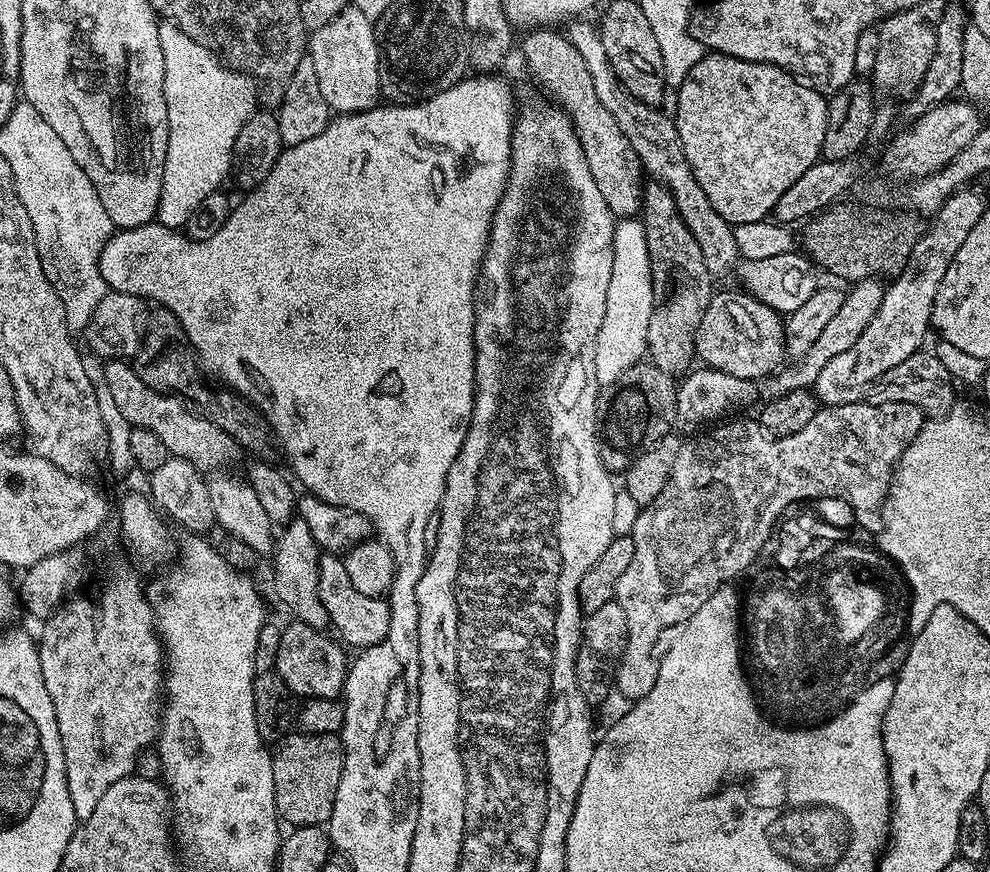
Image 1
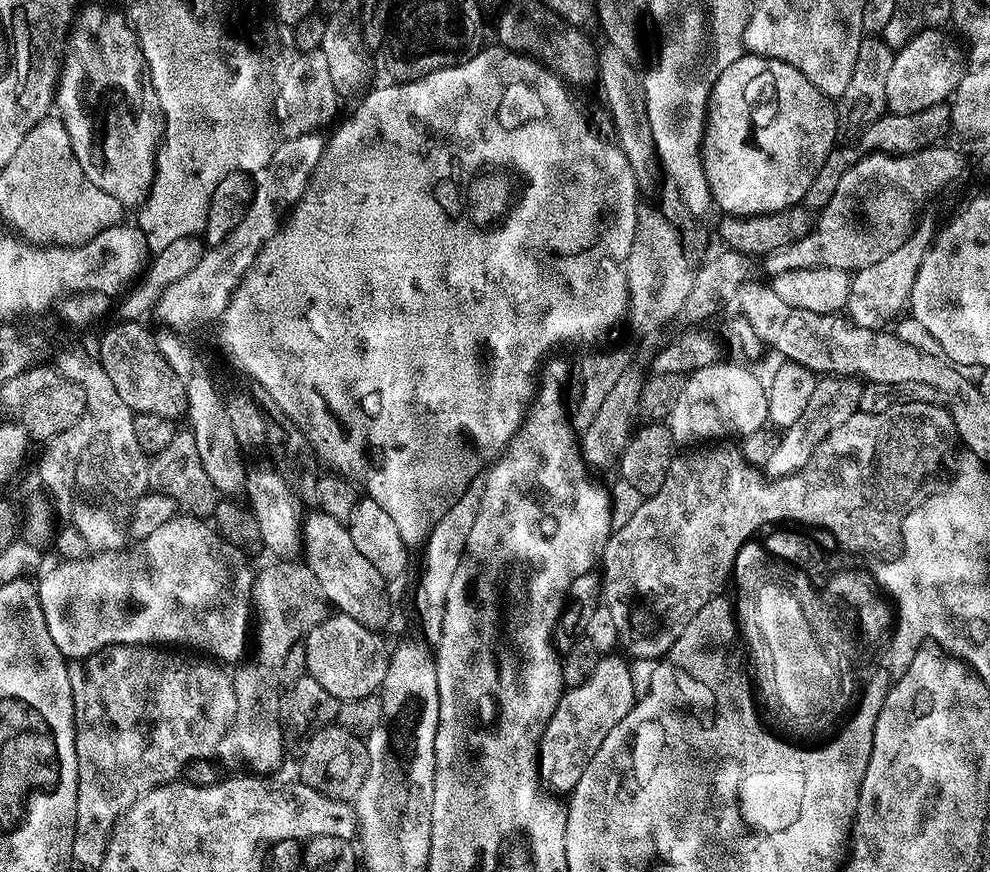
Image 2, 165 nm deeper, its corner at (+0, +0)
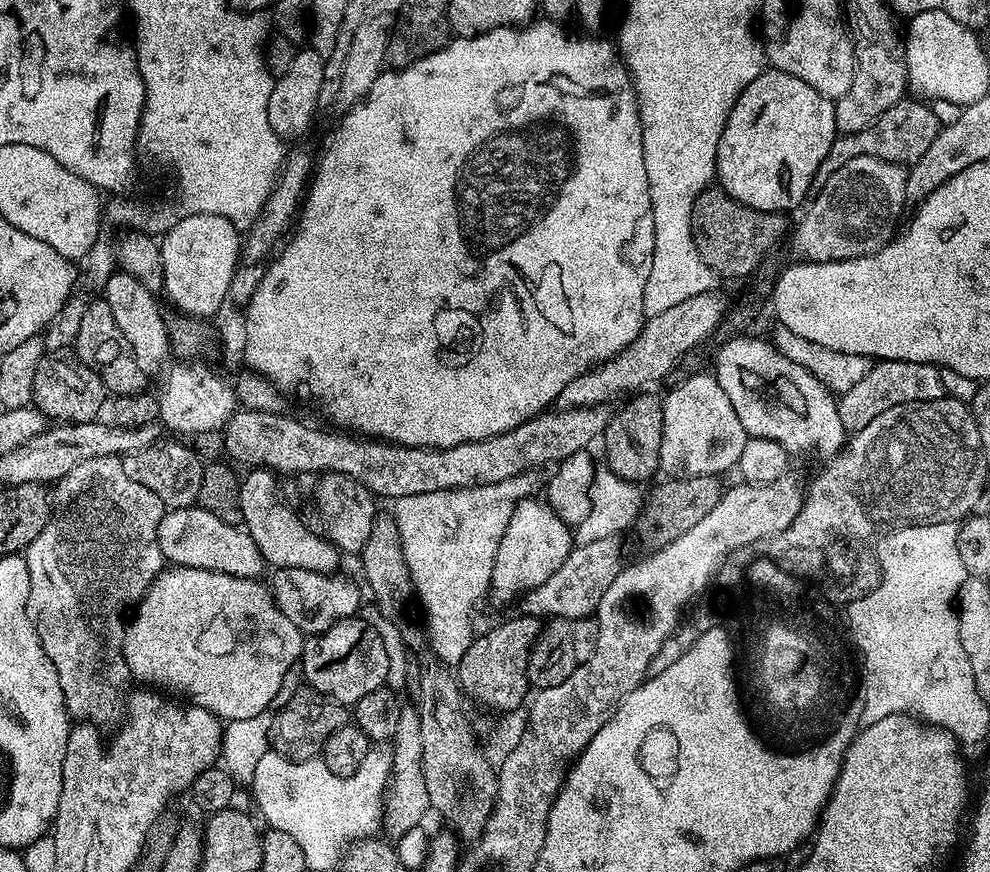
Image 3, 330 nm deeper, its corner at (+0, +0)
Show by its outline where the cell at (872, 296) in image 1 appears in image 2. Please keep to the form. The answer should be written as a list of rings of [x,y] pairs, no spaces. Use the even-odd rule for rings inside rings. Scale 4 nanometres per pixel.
[[[927,212],[923,213],[908,236],[908,240],[902,242],[898,250],[886,254],[886,258],[874,262],[874,266],[866,266],[849,279],[848,296],[844,299],[843,311],[851,323],[862,328],[880,330],[888,326],[901,308],[903,310],[908,295],[912,292],[912,283],[918,266],[922,262],[924,253],[931,247],[937,231],[938,223],[936,224],[935,216]]]

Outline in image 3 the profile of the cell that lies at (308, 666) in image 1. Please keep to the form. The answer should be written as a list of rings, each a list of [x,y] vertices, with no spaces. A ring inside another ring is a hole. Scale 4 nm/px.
[[[359,615],[340,620],[325,632],[309,635],[298,664],[307,687],[343,706],[353,706],[358,698],[366,698],[370,690],[383,688],[387,682],[388,660],[382,638],[374,626]]]

